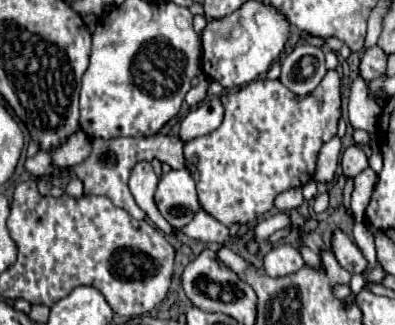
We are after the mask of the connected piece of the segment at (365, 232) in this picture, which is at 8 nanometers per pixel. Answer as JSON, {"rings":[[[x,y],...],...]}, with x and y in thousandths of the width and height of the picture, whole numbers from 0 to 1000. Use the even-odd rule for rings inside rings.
{"rings":[[[906,683],[896,695],[896,745],[906,751],[906,763],[922,775],[927,800],[932,800],[932,831],[942,831],[957,806],[952,806],[952,757],[947,757],[947,720],[942,702],[922,683]]]}

